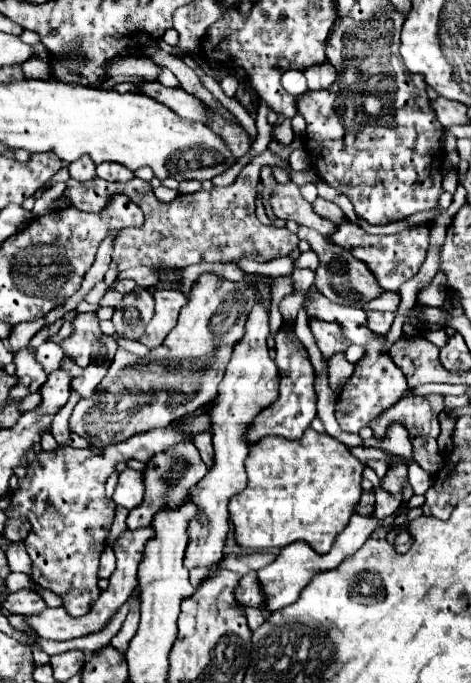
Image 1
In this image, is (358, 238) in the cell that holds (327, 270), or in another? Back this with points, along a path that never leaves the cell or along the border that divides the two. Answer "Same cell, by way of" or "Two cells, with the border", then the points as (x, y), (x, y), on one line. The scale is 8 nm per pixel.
Two cells, with the border (329, 238), (331, 244), (343, 247), (346, 251), (352, 253), (358, 261), (366, 264), (368, 269), (374, 274), (378, 287), (385, 292)

